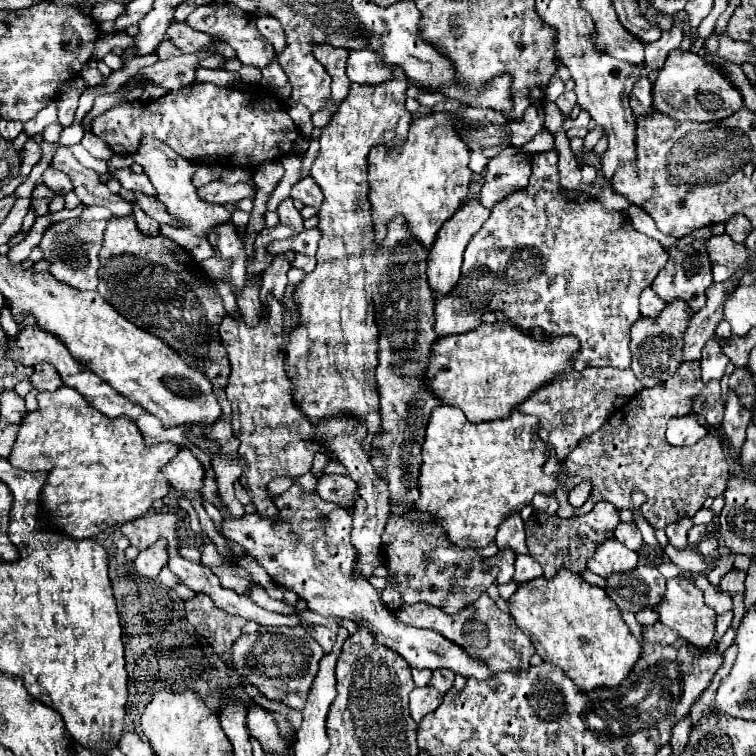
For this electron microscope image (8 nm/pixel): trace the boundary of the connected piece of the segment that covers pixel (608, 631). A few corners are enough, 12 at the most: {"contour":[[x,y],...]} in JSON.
{"contour":[[560,568],[520,584],[516,626],[584,692],[640,644],[608,594]]}

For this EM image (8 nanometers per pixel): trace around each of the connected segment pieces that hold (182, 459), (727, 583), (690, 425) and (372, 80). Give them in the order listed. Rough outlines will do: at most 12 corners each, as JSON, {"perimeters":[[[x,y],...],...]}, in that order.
{"perimeters":[[[188,448],[162,468],[178,492],[198,492],[204,468]],[[730,570],[720,590],[726,594],[744,592],[746,572]],[[694,416],[672,418],[666,440],[672,446],[692,446],[708,430]],[[354,50],[346,74],[356,84],[394,76],[374,52]]]}

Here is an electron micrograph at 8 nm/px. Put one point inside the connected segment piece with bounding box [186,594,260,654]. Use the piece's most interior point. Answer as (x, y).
(221, 629)

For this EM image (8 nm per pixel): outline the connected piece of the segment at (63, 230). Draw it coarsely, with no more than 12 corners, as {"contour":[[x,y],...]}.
{"contour":[[62,220],[38,248],[50,274],[96,290],[106,222]]}

